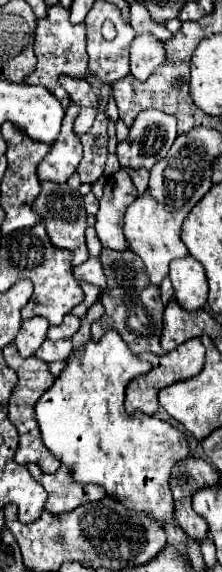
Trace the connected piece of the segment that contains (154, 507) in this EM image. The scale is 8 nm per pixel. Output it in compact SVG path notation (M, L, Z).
M108 331L100 339L100 343L88 341L84 347L74 351L74 355L68 359L68 367L64 369L64 373L36 403L36 421L46 449L58 461L72 467L74 483L100 485L104 487L108 497L122 503L124 507L146 513L148 517L164 523L170 521L174 515L174 503L170 493L172 473L176 473L178 461L190 457L190 447L178 427L158 417L148 417L144 413L136 413L134 417L130 417L124 411L126 385L130 383L130 379L134 379L136 375L144 375L150 369L152 365L148 365L148 361L138 359L116 331Z

